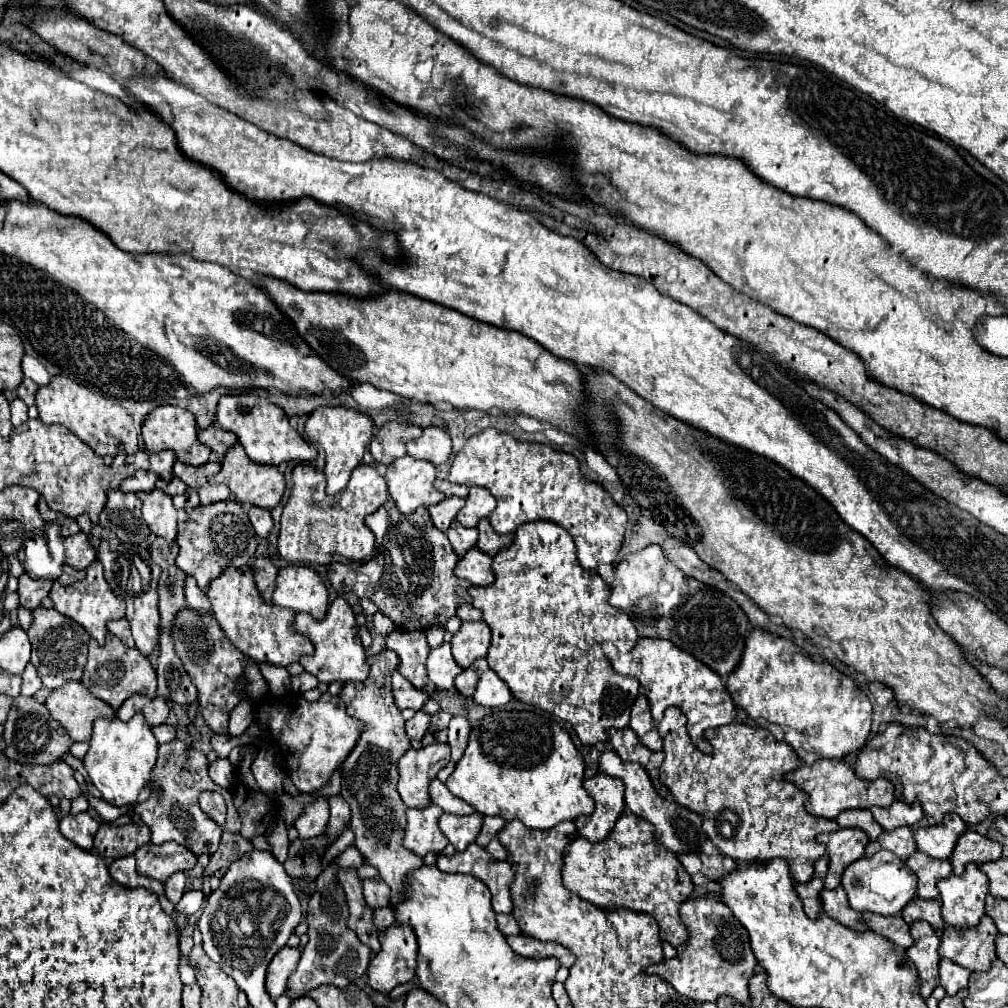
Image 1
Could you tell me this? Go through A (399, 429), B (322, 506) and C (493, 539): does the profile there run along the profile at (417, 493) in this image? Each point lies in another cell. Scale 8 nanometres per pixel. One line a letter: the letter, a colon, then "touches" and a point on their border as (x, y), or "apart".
A: touches (395, 459)
B: touches (387, 486)
C: apart

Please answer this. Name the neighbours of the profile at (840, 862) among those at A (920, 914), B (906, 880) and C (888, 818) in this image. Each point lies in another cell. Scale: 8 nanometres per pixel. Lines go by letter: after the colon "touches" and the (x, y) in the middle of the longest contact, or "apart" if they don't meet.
A: apart
B: touches (847, 866)
C: apart

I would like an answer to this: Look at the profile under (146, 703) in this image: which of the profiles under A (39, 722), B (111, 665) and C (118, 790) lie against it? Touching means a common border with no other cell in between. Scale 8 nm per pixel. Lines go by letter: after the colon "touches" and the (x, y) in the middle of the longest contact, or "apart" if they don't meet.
A: apart
B: touches (135, 695)
C: touches (133, 715)

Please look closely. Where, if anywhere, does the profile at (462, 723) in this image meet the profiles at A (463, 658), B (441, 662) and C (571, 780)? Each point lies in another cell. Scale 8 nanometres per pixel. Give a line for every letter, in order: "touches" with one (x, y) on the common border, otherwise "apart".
A: apart
B: apart
C: touches (467, 743)

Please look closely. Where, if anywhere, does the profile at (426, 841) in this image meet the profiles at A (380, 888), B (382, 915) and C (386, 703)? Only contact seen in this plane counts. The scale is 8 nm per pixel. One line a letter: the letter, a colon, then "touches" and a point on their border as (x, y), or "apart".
A: apart
B: apart
C: touches (403, 838)

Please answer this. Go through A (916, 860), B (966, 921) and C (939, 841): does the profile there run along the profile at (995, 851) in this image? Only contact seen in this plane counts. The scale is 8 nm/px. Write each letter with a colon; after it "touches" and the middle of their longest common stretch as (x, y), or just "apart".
A: touches (951, 865)
B: touches (965, 867)
C: touches (956, 842)

